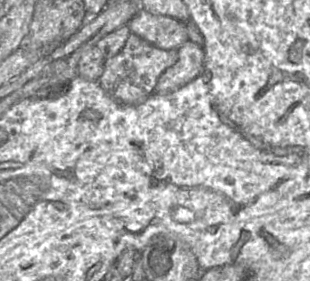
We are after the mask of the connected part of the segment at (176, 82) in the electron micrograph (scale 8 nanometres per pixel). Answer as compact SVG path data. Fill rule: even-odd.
M188 40L177 49L177 53L176 63L160 75L153 93L164 95L174 92L193 81L202 72L204 52L200 46Z

